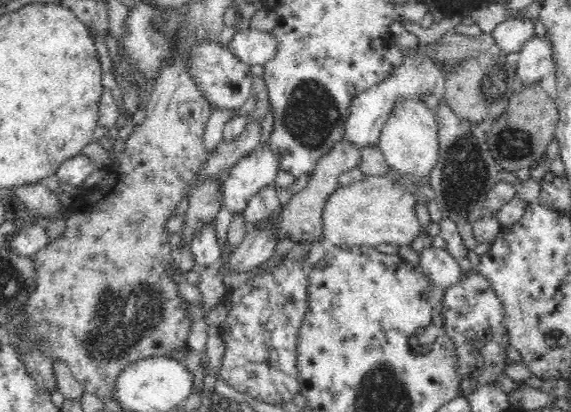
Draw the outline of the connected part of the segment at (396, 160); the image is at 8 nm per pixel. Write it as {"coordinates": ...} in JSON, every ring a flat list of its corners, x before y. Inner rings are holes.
{"coordinates":[[401,99,393,107,389,119,381,131,378,147,381,149,390,169,408,175,413,183,428,177,438,162,439,139,437,116,427,108,422,99]]}

